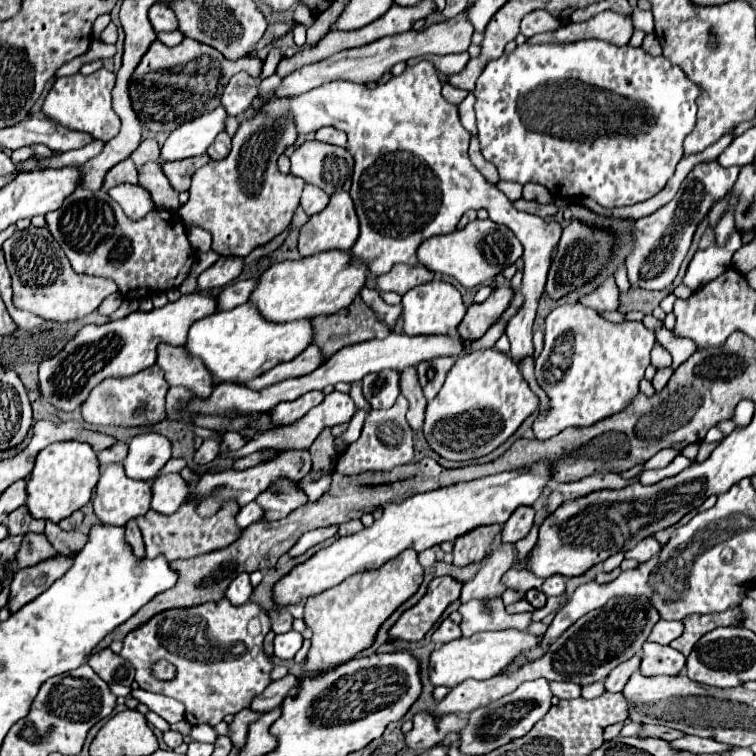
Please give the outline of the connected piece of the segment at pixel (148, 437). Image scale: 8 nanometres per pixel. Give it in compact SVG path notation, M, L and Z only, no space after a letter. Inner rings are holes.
M142 433L130 441L124 467L132 479L154 479L172 457L172 443L160 433Z

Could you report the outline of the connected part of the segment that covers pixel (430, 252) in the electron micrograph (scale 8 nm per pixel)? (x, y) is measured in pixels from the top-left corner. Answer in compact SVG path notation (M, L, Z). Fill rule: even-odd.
M490 219L470 221L464 229L452 231L448 235L436 235L418 247L418 261L432 273L452 275L464 287L476 287L484 281L494 279L500 269L510 267L516 261L516 239L514 235L500 233L500 225Z

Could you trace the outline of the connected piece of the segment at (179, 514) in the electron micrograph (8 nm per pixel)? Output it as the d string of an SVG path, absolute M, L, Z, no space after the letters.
M226 501L222 505L222 509L212 515L212 517L198 517L194 507L190 503L184 503L176 513L172 515L162 515L156 513L154 509L150 509L146 515L136 517L134 521L138 523L142 535L144 535L144 543L146 543L146 555L148 557L156 557L156 555L166 555L168 561L176 561L176 559L188 559L188 557L196 557L196 555L204 555L216 549L224 549L230 543L234 543L240 535L240 527L234 523L234 515L238 511L238 503L236 501Z

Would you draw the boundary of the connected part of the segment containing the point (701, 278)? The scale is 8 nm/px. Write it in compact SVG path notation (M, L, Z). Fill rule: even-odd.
M734 231L730 235L726 247L712 245L704 251L696 251L696 255L692 257L692 261L686 269L686 275L684 275L682 283L686 287L690 287L692 291L696 291L702 285L706 285L708 281L714 281L722 273L722 267L730 267L732 255L740 247L742 247L742 235L738 231Z

